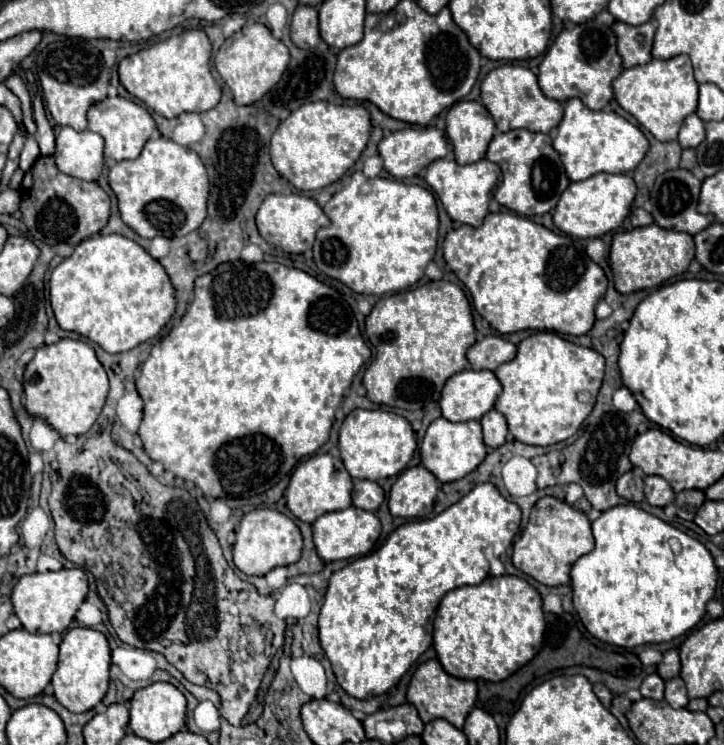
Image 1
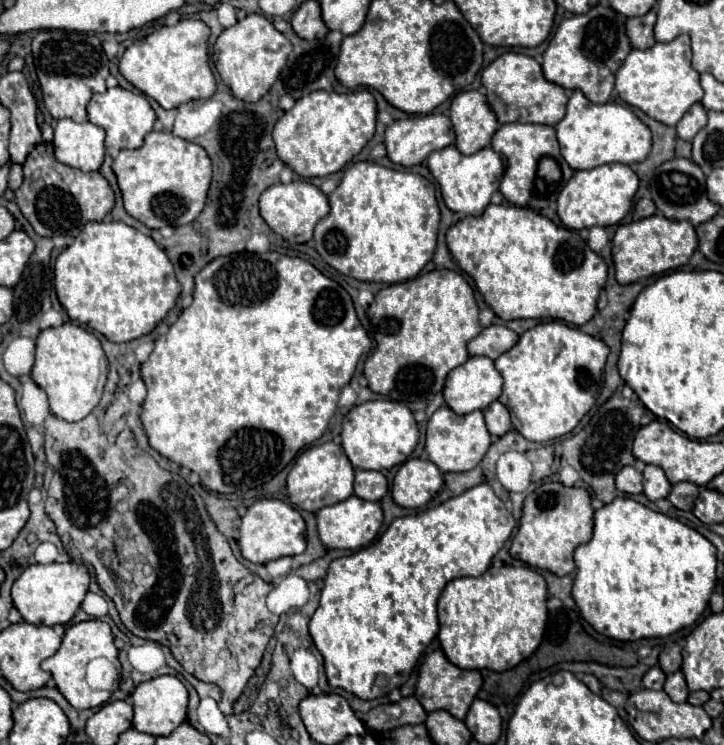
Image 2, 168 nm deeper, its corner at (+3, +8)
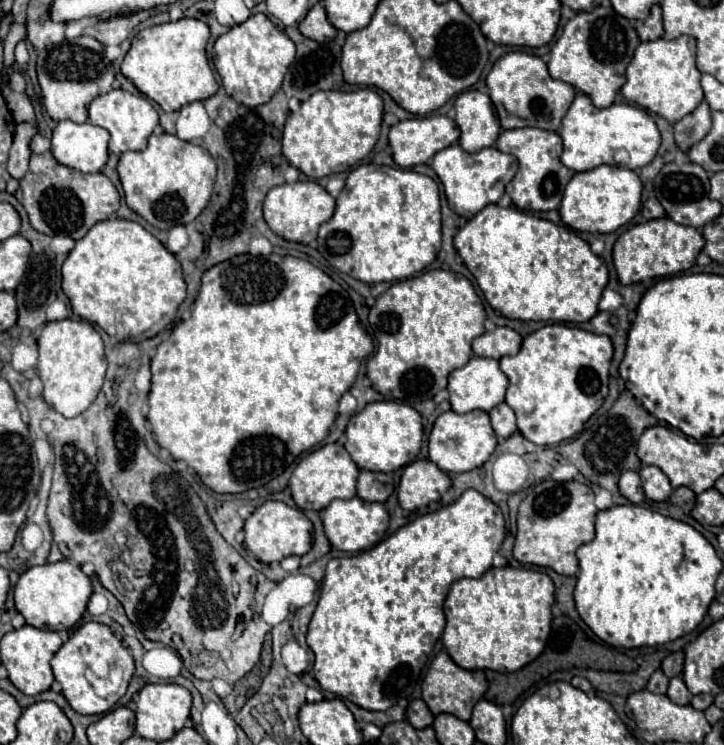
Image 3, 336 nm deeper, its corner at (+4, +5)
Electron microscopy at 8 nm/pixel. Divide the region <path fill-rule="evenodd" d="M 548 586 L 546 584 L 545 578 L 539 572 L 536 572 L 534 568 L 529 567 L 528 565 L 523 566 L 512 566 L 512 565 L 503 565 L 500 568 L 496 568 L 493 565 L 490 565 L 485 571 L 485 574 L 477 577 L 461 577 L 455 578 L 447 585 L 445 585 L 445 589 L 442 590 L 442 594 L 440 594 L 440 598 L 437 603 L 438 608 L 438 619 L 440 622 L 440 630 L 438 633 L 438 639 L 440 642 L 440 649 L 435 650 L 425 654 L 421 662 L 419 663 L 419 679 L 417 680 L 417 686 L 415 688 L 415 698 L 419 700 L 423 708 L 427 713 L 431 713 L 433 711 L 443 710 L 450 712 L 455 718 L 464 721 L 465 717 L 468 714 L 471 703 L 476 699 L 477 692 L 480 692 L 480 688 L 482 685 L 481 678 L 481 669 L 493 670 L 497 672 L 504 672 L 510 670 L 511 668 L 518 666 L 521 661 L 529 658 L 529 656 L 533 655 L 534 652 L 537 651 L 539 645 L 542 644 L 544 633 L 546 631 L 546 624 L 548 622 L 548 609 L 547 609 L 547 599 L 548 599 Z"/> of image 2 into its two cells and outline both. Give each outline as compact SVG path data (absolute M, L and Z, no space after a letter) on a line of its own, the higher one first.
M490 565L490 568L488 568L485 571L485 574L482 574L481 576L455 578L445 585L445 589L442 590L442 594L440 594L440 598L437 603L438 619L440 622L440 630L438 633L440 649L443 650L445 656L447 656L447 659L450 660L452 664L455 664L455 666L461 669L475 669L481 671L483 668L488 668L488 670L497 671L499 673L510 670L511 668L518 666L521 661L533 655L533 653L537 651L539 645L542 644L544 633L546 631L546 624L548 622L548 597L548 586L545 578L539 572L536 572L534 568L529 567L528 565L503 565L500 568Z
M442 649L425 654L419 663L419 679L415 688L415 698L419 700L427 713L443 710L455 718L464 721L471 703L480 692L482 678L480 670L461 669L447 659Z

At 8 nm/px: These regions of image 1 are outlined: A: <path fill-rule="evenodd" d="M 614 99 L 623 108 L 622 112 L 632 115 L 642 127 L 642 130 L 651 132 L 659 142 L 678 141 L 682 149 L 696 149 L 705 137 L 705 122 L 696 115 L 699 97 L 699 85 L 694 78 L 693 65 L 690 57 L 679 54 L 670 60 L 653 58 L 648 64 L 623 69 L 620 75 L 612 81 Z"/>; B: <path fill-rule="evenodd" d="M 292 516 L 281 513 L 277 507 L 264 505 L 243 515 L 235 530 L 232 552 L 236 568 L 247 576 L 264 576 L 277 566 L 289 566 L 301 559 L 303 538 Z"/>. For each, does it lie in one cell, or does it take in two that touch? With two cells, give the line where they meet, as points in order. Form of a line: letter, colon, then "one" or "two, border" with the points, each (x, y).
A: two, border (694, 113), (690, 113), (682, 121), (676, 137), (677, 140)
B: one

